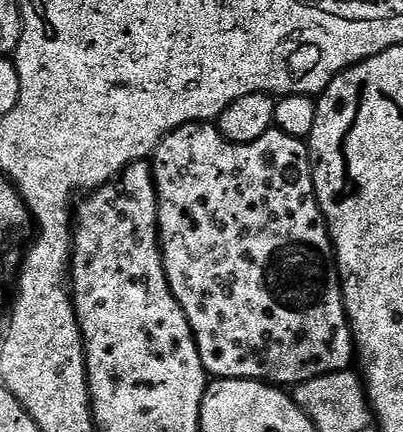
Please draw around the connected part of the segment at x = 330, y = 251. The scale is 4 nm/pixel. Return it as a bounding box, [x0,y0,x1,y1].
[153,122,356,388]

